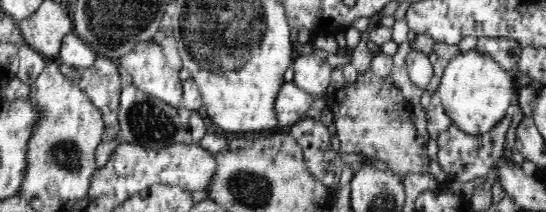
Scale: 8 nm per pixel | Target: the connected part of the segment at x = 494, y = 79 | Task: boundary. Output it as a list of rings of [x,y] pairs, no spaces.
[[[475,48],[464,53],[461,52],[449,60],[436,92],[441,98],[441,105],[454,125],[458,126],[460,130],[464,130],[466,134],[482,136],[487,131],[492,130],[494,125],[498,124],[508,114],[506,110],[508,110],[510,100],[513,98],[512,95],[516,91],[515,85],[516,74],[504,70],[490,55],[484,55]]]

